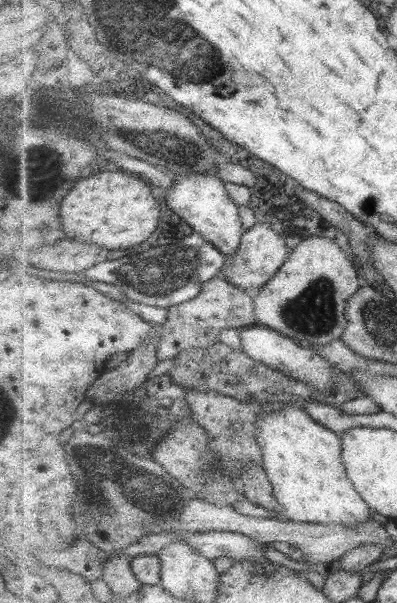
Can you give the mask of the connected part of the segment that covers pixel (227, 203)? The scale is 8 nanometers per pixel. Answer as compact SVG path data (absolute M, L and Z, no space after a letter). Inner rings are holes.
M197 173L190 177L180 177L174 188L167 193L172 209L182 215L196 232L200 232L228 258L236 257L245 236L244 223L240 217L240 204L228 192L227 184L218 175Z

